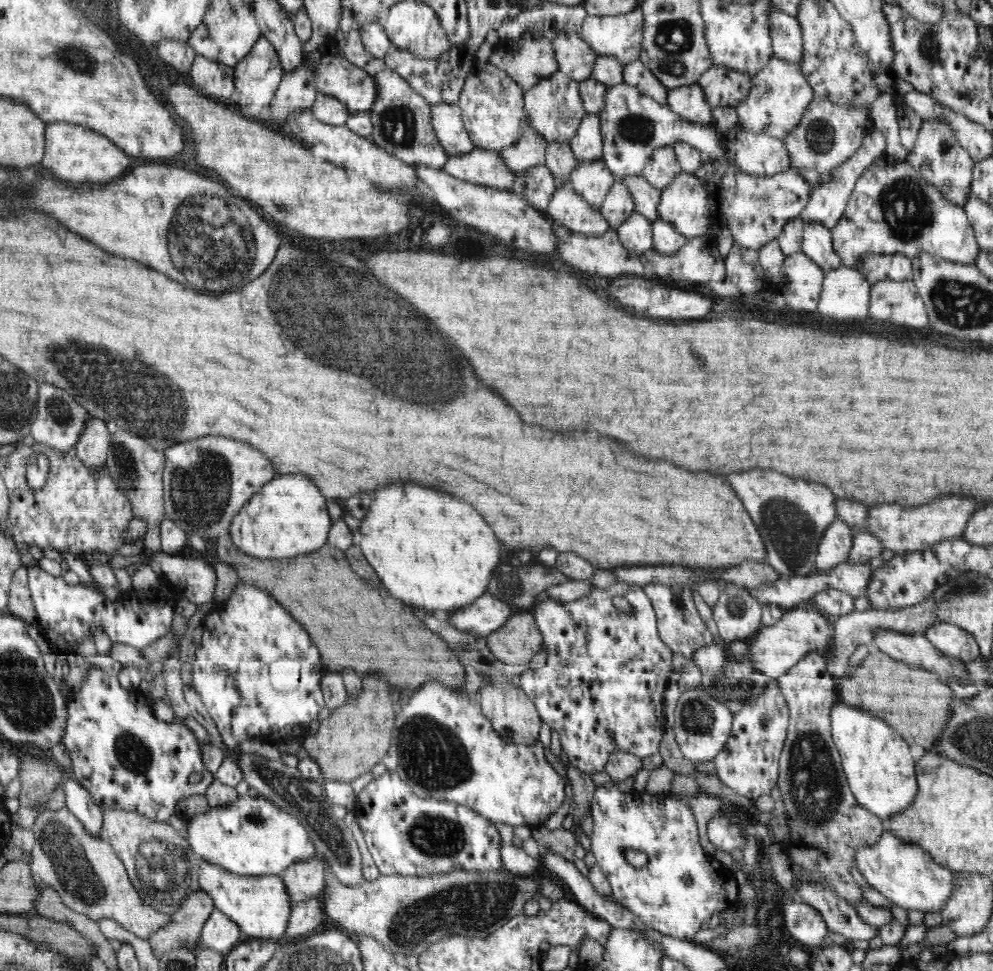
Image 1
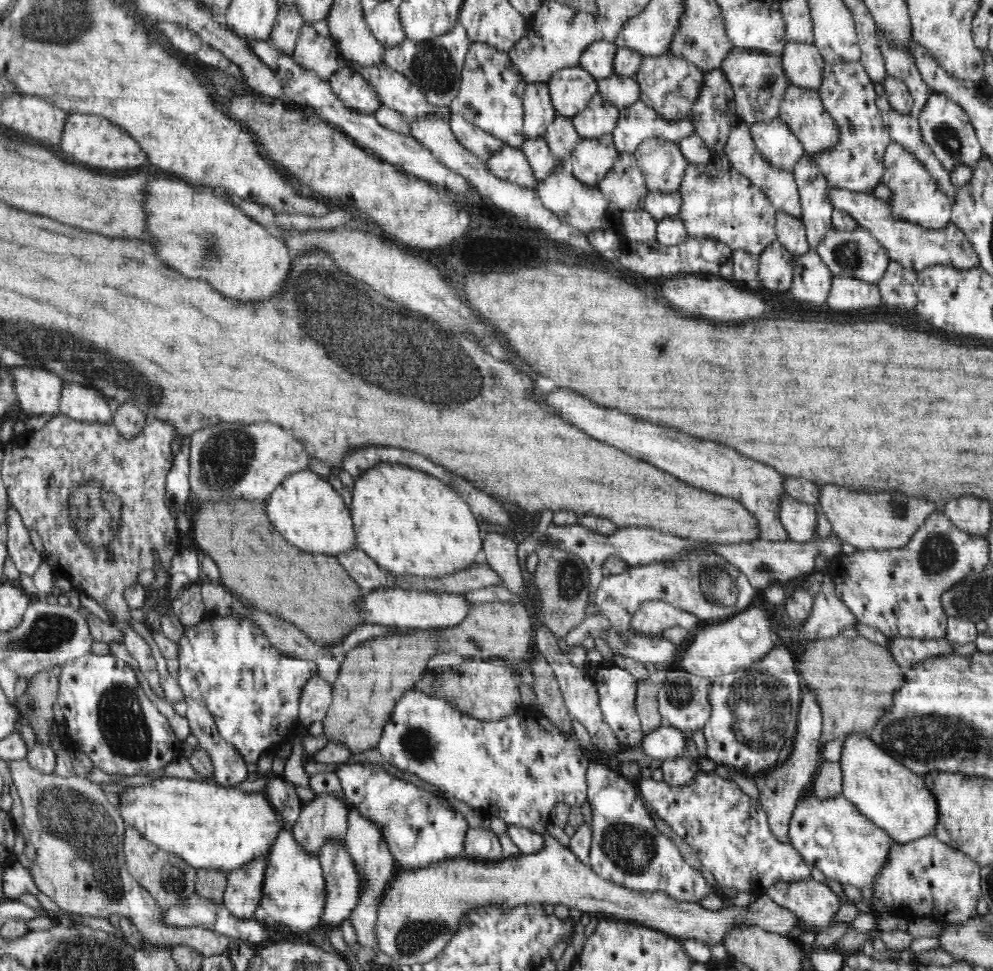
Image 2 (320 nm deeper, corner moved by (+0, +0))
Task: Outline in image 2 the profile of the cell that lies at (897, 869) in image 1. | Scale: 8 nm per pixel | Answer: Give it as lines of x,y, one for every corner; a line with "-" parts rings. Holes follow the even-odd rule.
812,789
794,807
789,822
789,843
810,869
817,868
825,877
858,889
875,888
891,852
899,846
896,839
862,815
844,795
820,800

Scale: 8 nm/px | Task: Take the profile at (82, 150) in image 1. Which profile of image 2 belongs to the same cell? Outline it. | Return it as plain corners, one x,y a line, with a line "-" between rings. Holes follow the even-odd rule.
72,113
67,115
64,130
61,131
60,148
64,150
66,158
76,164
86,164
90,168
100,170
126,170
136,166
148,166
148,157
142,152
140,145
128,138
128,133
104,117
89,114

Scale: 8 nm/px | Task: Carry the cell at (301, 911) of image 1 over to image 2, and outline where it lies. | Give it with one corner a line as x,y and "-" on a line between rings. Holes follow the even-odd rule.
332,842
332,845
327,845
318,856
327,887
320,924
323,929
339,927
348,919
360,894
358,875
346,846
345,842
342,842
342,845

